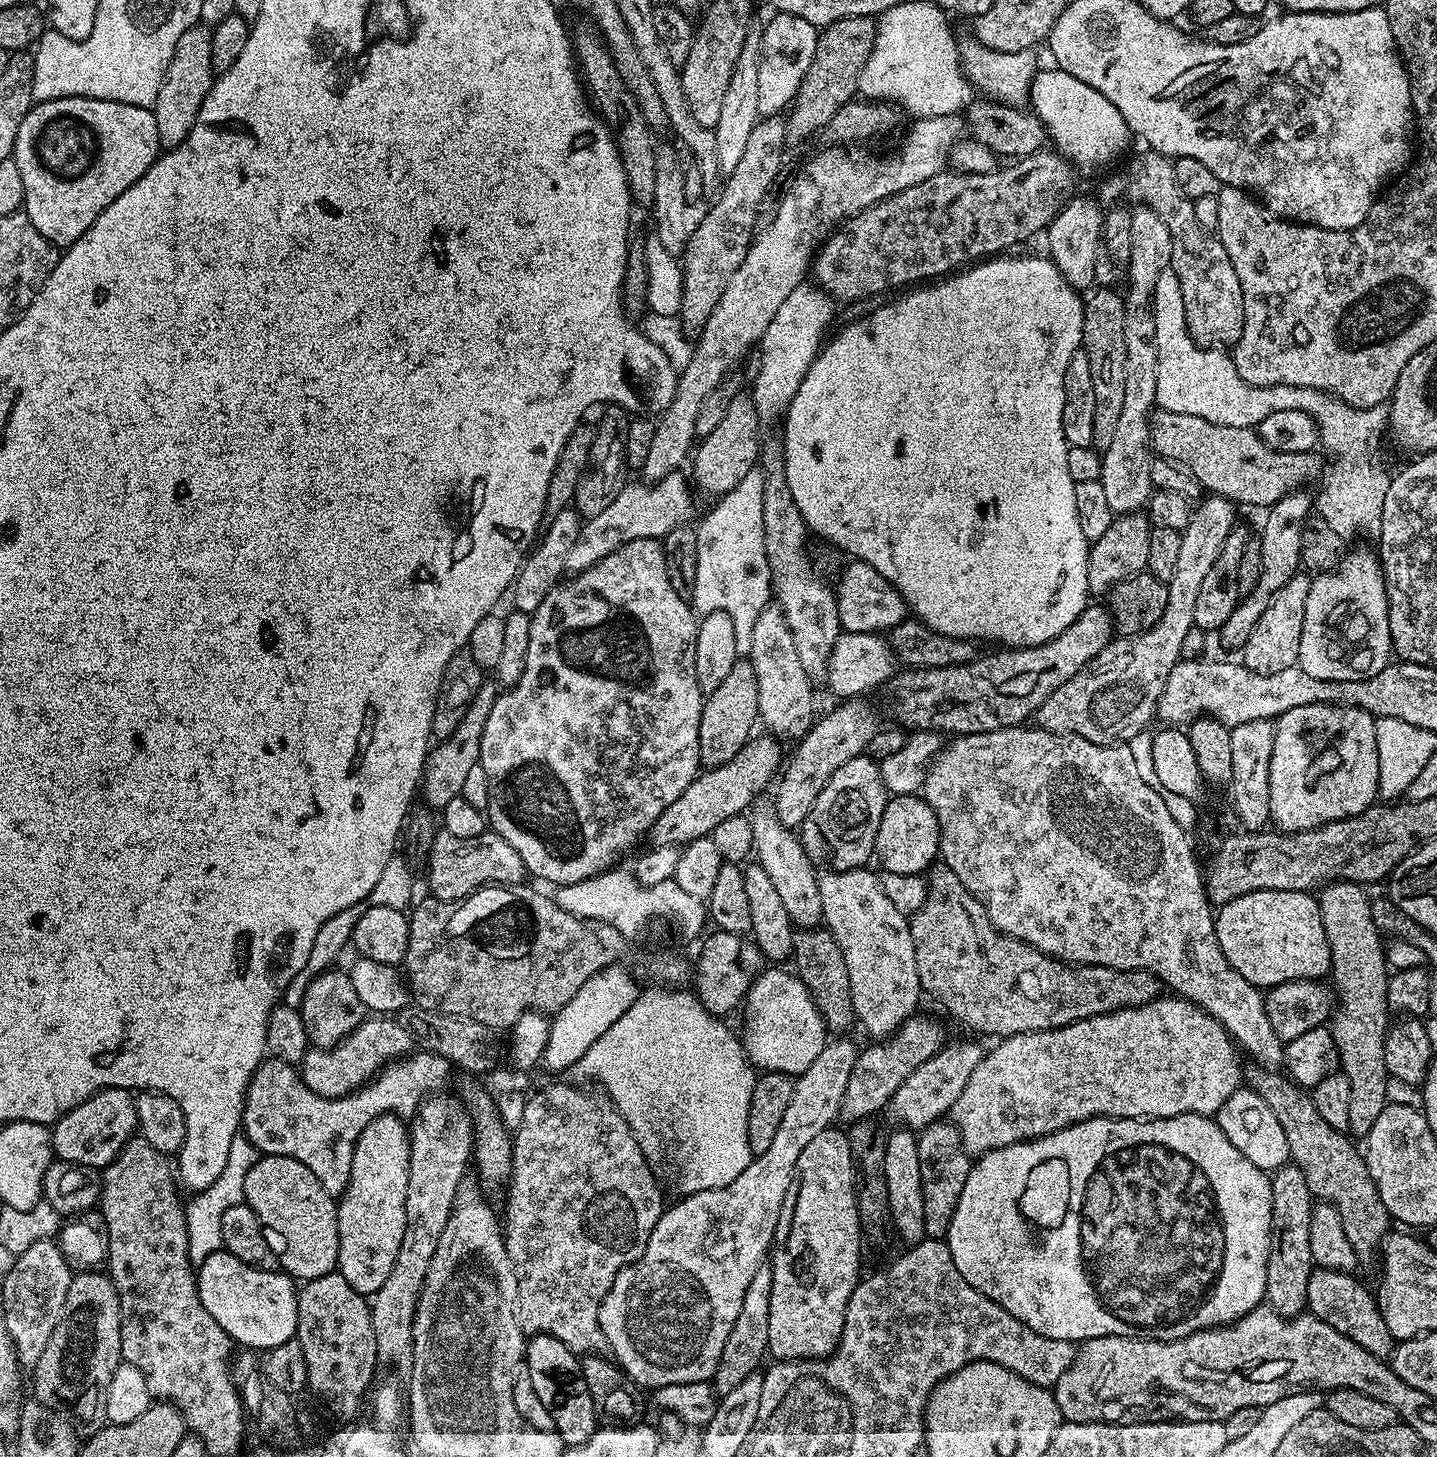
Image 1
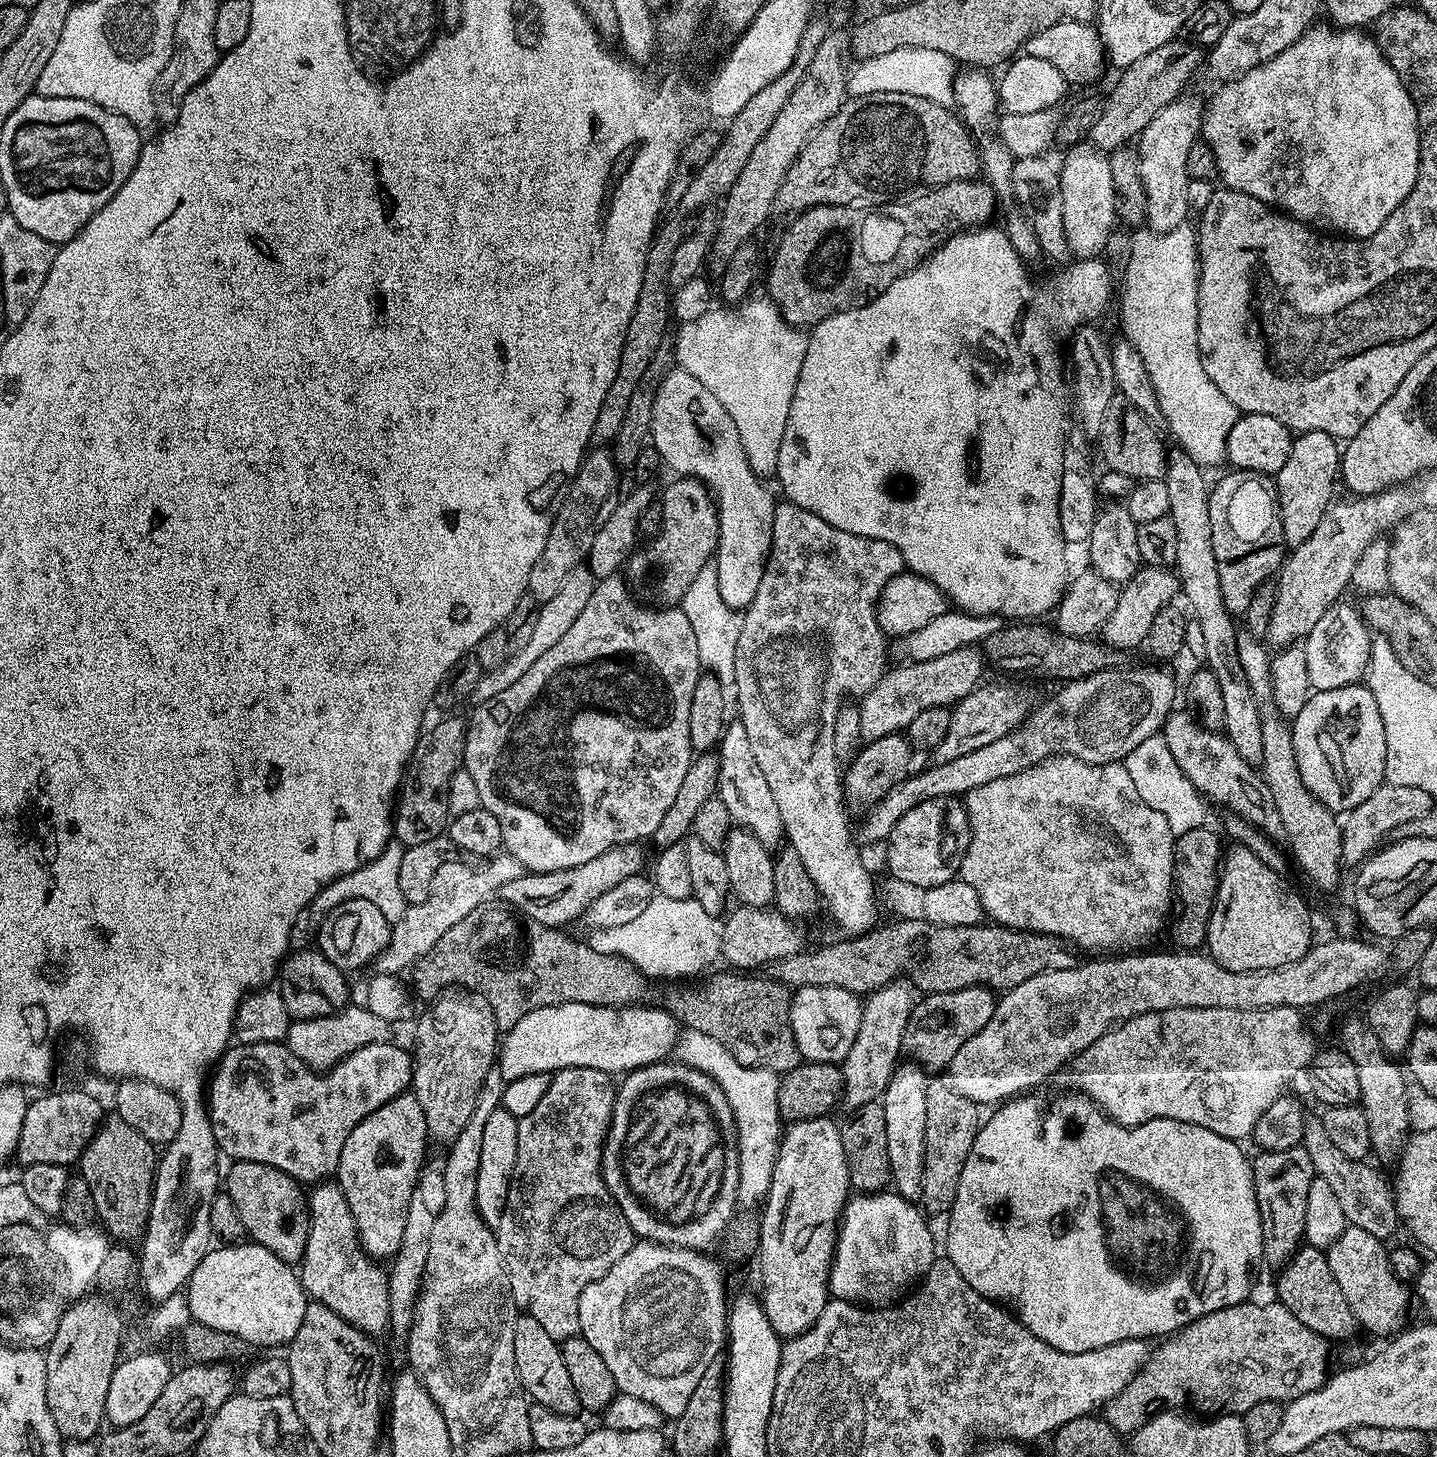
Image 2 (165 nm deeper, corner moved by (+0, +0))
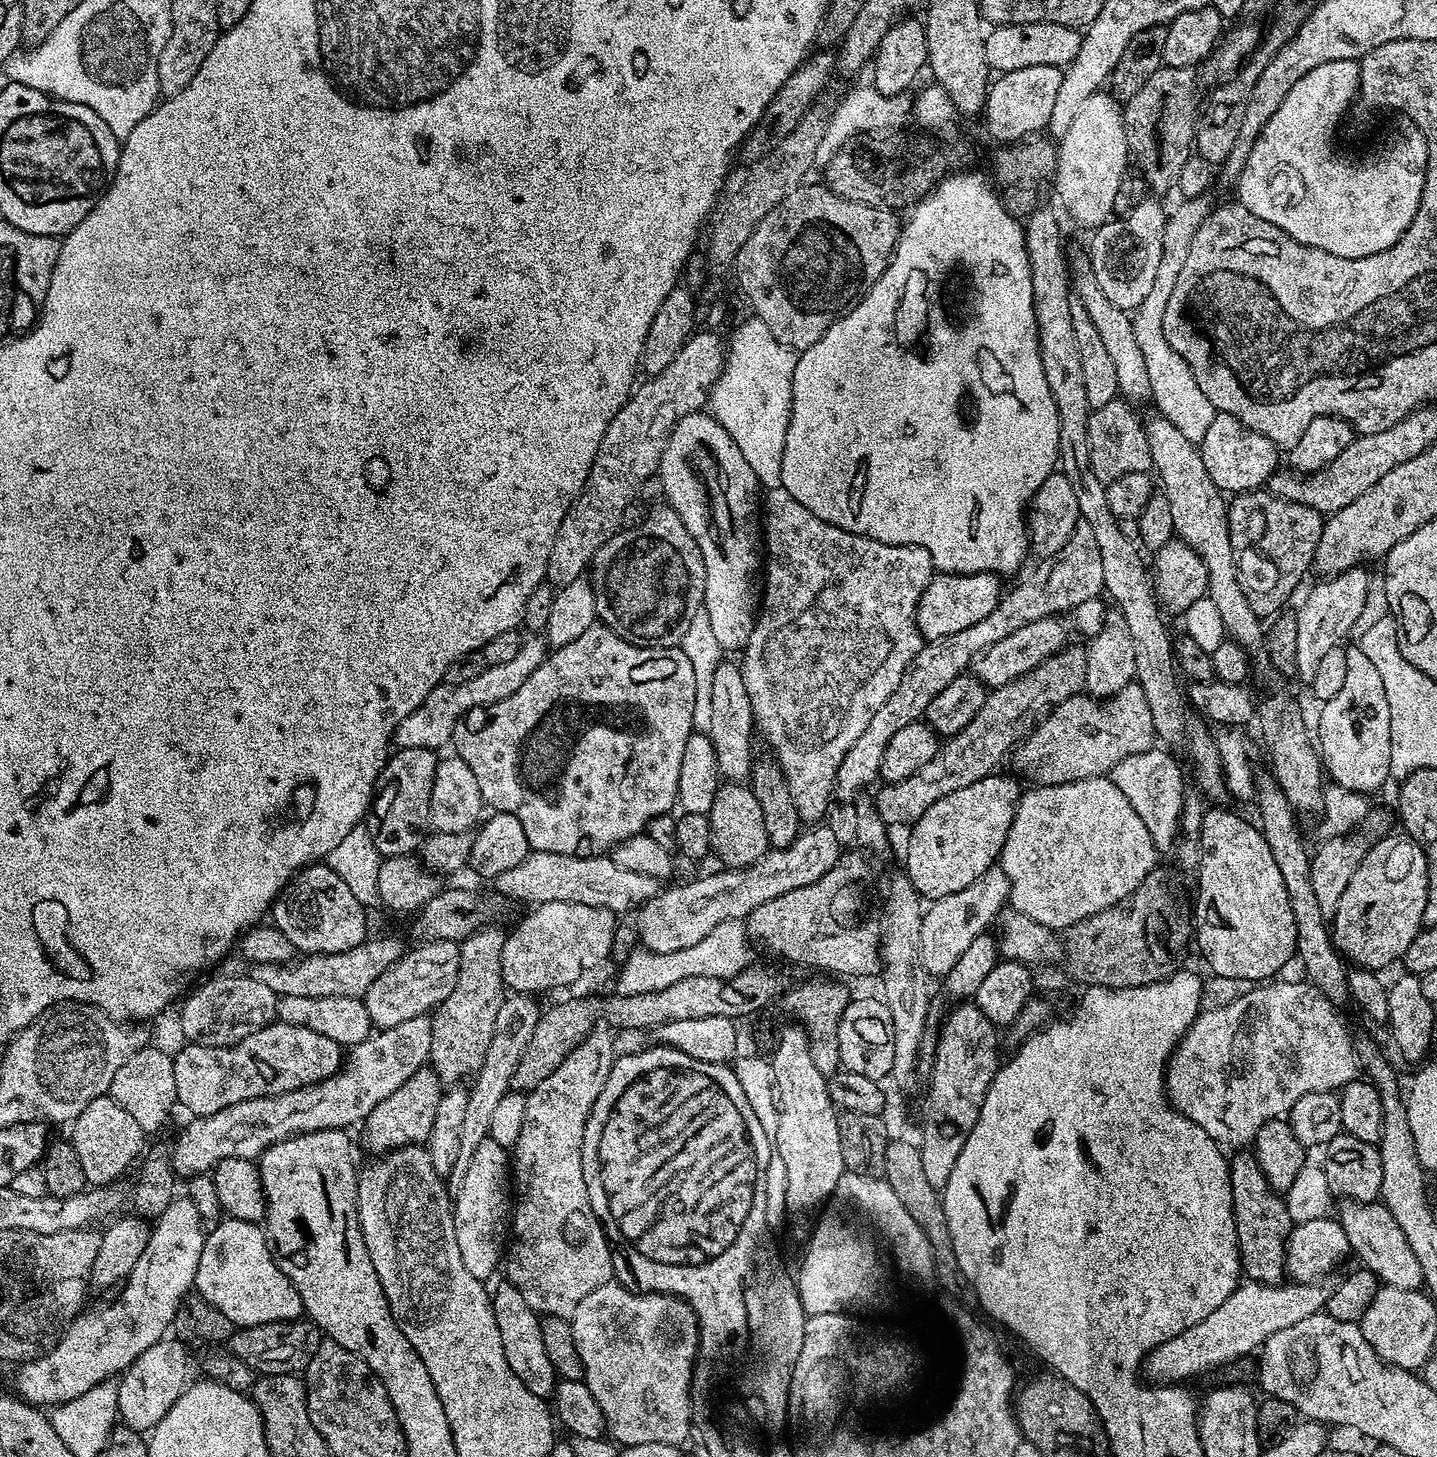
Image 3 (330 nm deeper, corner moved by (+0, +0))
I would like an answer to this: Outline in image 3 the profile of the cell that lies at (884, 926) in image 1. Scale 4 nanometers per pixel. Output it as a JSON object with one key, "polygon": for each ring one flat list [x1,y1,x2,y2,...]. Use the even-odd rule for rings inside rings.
{"polygon":[[782,486,770,488,762,496,762,544,766,549,766,572,768,577,762,580,762,607,759,609,756,625,748,639,748,645,742,650,742,657,739,661,742,682,746,682,746,694,750,694,750,706,752,707,752,718,757,733,764,735,768,743,767,751,771,753,778,762,782,774,790,788,790,795,794,798,794,806,798,810,801,821,805,825,812,826,825,818,824,811,828,808,828,799,831,801,836,786,836,771,842,766,842,758,858,742,862,730,870,726,870,718,874,718,874,710,894,694,894,686,902,682,902,674,908,668,908,664,922,650,926,643,920,635,916,625,916,607,920,601,922,590,934,575,930,550,922,550,922,546,913,544,887,544,878,542,869,536,859,536,853,532,847,532,844,528,834,526,830,522,822,522,794,494,790,494]]}

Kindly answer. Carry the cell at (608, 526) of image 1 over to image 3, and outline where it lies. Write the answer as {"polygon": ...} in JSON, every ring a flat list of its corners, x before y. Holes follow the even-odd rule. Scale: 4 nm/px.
{"polygon":[[528,638,510,662,502,662,499,666,485,666,478,678,462,682,462,686,450,686,441,682,437,688,430,690,430,694,426,694,418,710,406,714,406,718,398,722,394,737,395,747,440,750,443,744,447,745,451,741,452,727,459,720,465,719,475,708,486,710,491,704,502,702,502,698,510,698,510,694,514,694,514,690,518,690,522,682,526,682,526,678,530,678,530,674,534,674,534,670,542,666,545,655,545,641,540,638]]}

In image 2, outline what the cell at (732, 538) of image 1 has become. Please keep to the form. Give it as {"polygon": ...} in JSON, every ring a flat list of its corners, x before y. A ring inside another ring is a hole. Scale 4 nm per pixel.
{"polygon":[[709,564,698,572,698,577,687,587,680,607,689,619,690,626,693,627,701,665,713,675,717,675,721,684,733,685,734,656,737,653,741,617,723,602,715,565]]}

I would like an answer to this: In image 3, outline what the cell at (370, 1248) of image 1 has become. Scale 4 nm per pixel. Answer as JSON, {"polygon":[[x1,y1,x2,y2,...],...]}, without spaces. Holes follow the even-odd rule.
{"polygon":[[429,1067,420,1068,390,1098,382,1098,374,1110,364,1119,364,1144,372,1154,392,1152,396,1148,420,1146,425,1143,430,1134,430,1126,434,1126,434,1110,438,1110,438,1102,442,1095,441,1081,437,1080,435,1072]]}

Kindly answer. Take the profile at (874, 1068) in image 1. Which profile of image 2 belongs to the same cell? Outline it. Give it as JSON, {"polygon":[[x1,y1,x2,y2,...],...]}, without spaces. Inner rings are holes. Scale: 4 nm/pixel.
{"polygon":[[977,986,957,992,934,992,920,999,913,1003,902,1052,909,1061,936,1074,939,1068,940,1071,947,1069,954,1054,958,1054,958,1050,962,1050,967,1040,974,1038,990,1018,994,1018,998,996,991,987]]}

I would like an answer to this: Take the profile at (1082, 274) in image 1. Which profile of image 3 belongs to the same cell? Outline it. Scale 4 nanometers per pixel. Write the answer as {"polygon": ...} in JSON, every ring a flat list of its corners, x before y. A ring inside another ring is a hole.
{"polygon":[[1107,91,1094,93,1074,114,1070,130,1059,137,1054,185,1068,212,1088,230,1095,230,1113,215,1114,194,1130,168,1121,101]]}

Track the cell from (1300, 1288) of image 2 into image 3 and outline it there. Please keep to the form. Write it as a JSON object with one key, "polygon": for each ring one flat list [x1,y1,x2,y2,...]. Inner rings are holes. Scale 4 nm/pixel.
{"polygon":[[1237,1151,1231,1157,1228,1173,1236,1241,1240,1251,1240,1267,1243,1275,1257,1284,1281,1283,1286,1276,1288,1235,1294,1227,1284,1205,1284,1197,1272,1189,1266,1174,1262,1174,1262,1166,1258,1166,1256,1157,1251,1151]]}

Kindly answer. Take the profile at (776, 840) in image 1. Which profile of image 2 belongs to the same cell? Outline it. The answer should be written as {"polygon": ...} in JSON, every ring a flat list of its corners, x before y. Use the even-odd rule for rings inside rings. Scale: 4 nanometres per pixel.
{"polygon":[[733,719,725,727,724,737,720,739,718,745,718,755,720,757,718,798,726,802,726,810,730,810,733,825,754,834,758,842,769,846,779,845,785,839,782,814,778,814,774,794,770,790,770,785,766,783,766,777,762,775,758,762,754,759,754,749,750,746,750,734,746,734,746,726,742,726,740,719]]}

